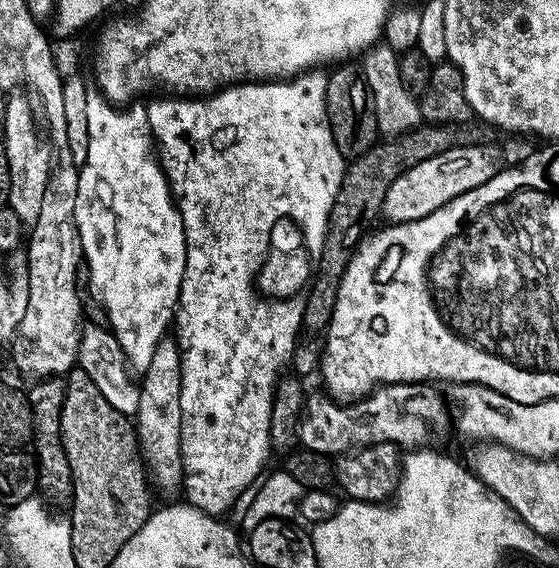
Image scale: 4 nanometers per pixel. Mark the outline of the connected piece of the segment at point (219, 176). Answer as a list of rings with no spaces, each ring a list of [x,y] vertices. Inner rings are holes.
[[[311,70],[302,73],[301,76],[295,76],[289,80],[267,80],[265,82],[243,82],[241,84],[231,84],[228,88],[223,88],[213,94],[207,95],[205,98],[166,98],[170,100],[154,100],[151,104],[145,105],[146,117],[150,123],[150,133],[154,135],[156,141],[156,156],[160,161],[162,168],[166,172],[166,180],[170,183],[170,191],[174,193],[174,202],[178,205],[178,212],[182,216],[184,222],[184,234],[186,235],[186,269],[184,270],[184,278],[182,279],[182,290],[178,293],[178,307],[176,309],[176,339],[178,349],[182,352],[182,385],[180,386],[180,410],[182,411],[182,466],[184,469],[184,496],[185,499],[194,508],[199,508],[201,512],[207,512],[209,516],[225,517],[226,511],[237,502],[242,496],[242,491],[253,482],[257,481],[263,475],[262,467],[266,464],[266,459],[272,456],[270,446],[270,419],[272,418],[272,402],[274,401],[274,386],[278,383],[283,375],[282,367],[291,363],[296,345],[299,343],[298,331],[303,331],[304,321],[306,319],[306,301],[301,295],[287,296],[285,298],[260,298],[256,291],[256,277],[259,268],[262,267],[262,261],[266,258],[266,253],[270,250],[270,235],[274,229],[274,224],[278,220],[293,218],[295,221],[315,220],[318,223],[318,228],[325,230],[330,221],[330,211],[334,205],[336,194],[342,185],[342,175],[346,172],[347,161],[342,155],[342,151],[336,146],[336,142],[332,138],[332,130],[328,122],[328,114],[326,113],[326,77],[327,73],[322,70]]]

